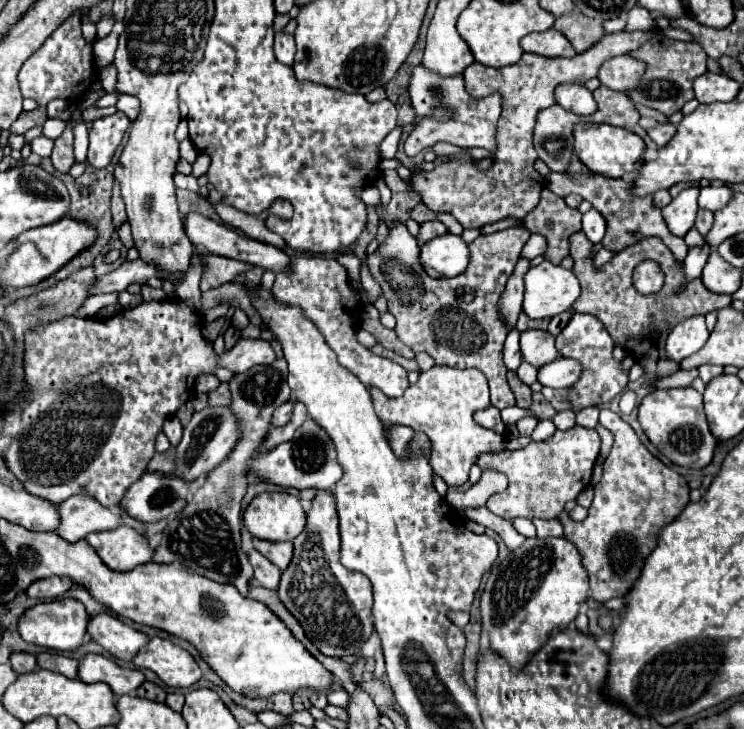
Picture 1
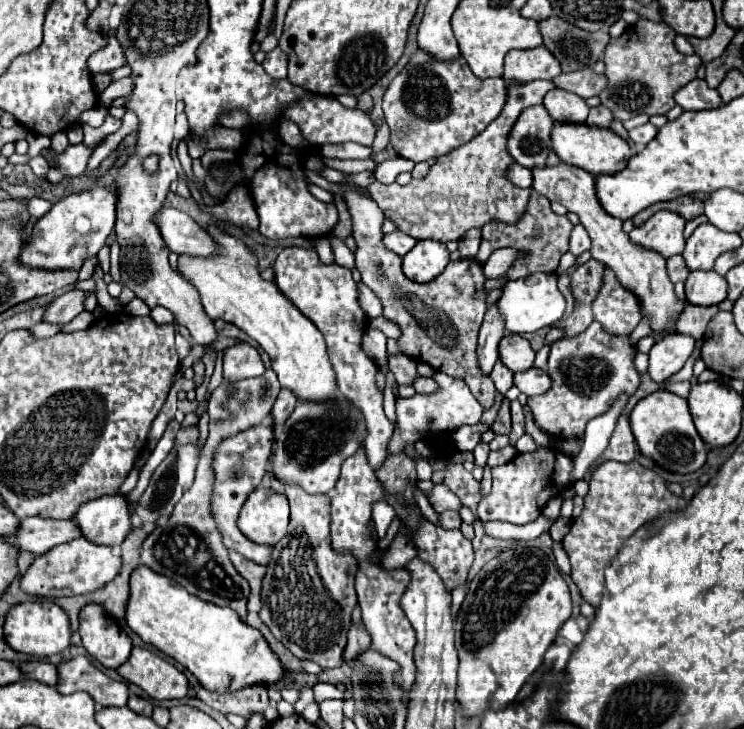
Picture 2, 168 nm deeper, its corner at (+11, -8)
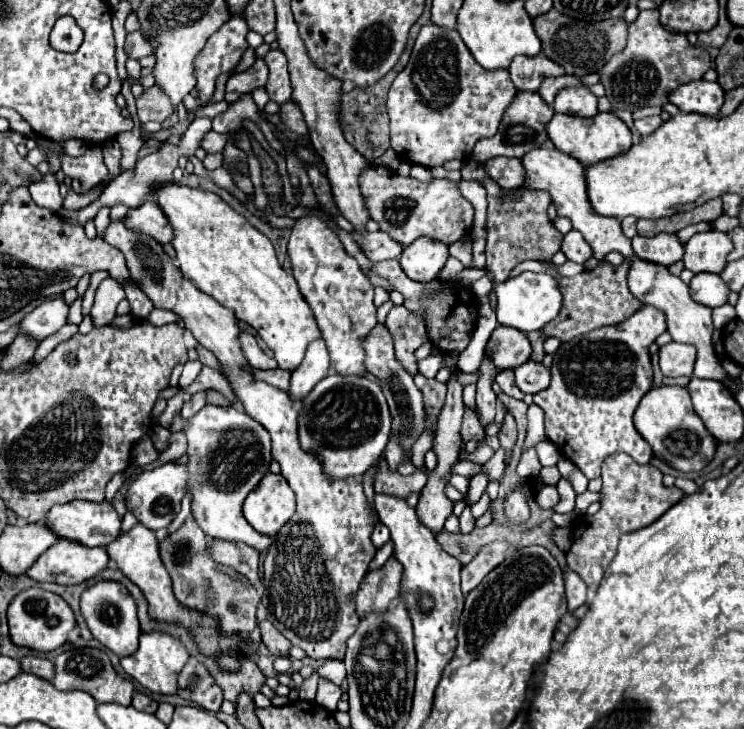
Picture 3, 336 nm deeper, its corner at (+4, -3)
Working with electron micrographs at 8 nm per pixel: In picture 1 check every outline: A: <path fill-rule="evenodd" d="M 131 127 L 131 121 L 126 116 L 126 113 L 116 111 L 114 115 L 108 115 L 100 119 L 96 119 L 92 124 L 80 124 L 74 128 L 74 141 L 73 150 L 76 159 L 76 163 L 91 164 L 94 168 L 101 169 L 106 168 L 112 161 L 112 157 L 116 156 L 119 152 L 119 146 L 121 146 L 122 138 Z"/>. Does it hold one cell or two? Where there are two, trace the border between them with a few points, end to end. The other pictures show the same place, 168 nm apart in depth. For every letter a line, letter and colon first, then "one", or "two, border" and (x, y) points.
A: two, border (90, 126), (86, 150), (87, 160)

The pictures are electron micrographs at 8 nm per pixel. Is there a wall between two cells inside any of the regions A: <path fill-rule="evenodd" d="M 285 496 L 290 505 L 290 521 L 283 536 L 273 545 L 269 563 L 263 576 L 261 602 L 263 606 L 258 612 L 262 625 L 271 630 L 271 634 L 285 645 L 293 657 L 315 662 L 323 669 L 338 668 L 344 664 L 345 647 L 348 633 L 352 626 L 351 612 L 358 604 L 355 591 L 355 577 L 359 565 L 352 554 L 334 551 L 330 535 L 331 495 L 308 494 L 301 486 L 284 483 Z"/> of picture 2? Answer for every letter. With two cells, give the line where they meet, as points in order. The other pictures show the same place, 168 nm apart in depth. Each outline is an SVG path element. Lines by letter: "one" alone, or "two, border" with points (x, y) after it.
A: one

